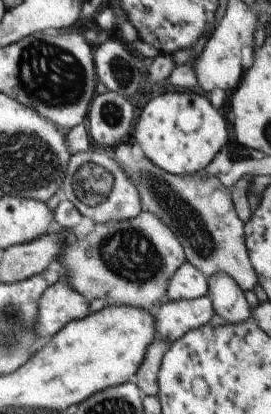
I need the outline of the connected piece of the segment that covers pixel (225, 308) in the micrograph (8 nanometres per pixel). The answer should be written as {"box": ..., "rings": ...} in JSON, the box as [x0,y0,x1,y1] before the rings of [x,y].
{"box":[207,271,252,324],"rings":[[[218,271],[208,279],[210,290],[207,296],[212,299],[218,316],[228,321],[228,324],[241,324],[252,318],[246,293],[234,277]]]}

